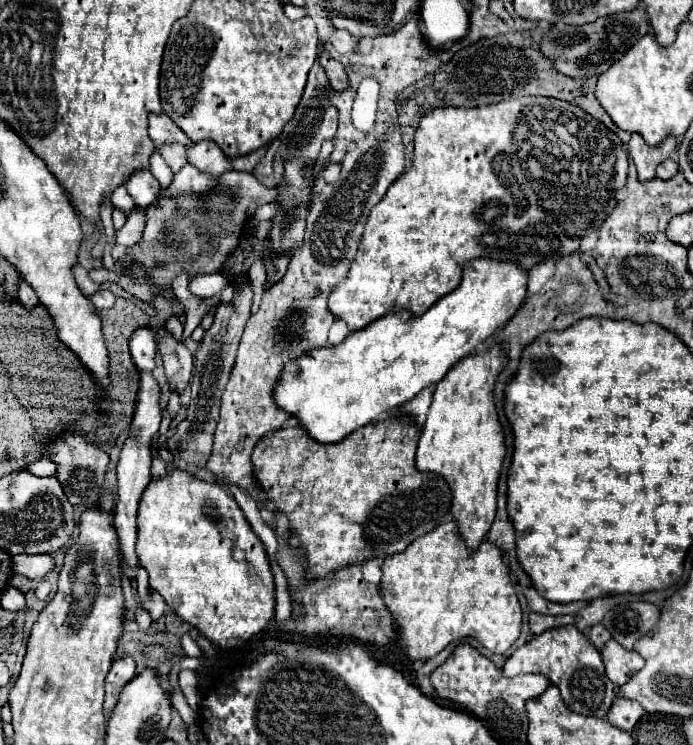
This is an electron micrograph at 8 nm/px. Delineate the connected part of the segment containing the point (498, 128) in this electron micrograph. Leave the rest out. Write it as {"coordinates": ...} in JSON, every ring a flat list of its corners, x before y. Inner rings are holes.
{"coordinates":[[527,96,527,98,519,98,519,100,509,100,509,102,499,102,499,104,491,104,491,106,477,106,477,108,451,108,451,106,449,106,449,108,435,108,435,110,431,110,431,112,427,112,427,114,425,114,425,116,423,116,423,120,421,120,421,124,419,124,419,128,417,128,417,134,415,134,415,156,413,156,413,166,411,166,411,168,409,168,409,170,407,170,407,172,405,172,405,174,401,174,401,176,399,176,399,178,397,178,397,180,395,180,395,182,393,182,393,184,391,184,391,186,389,186,389,190,387,190,387,194,385,194,385,198,383,198,383,200,381,200,381,202,379,202,379,204,377,204,377,206,375,206,375,208,373,208,373,210,371,210,371,214,369,214,369,218,367,218,367,224,365,224,365,234,363,234,363,240,361,240,361,244,359,244,359,250,357,250,357,256,355,256,355,262,353,262,353,264,351,264,351,270,349,270,349,276,347,276,347,280,345,280,345,282,341,282,341,286,335,286,335,290,333,290,333,292,331,292,331,296,329,296,329,308,331,308,331,312,333,312,333,314,335,314,335,316,337,316,337,318,341,318,341,320,345,320,345,322,347,322,347,326,349,326,349,330,353,330,353,332,355,332,355,330,363,330,363,328,365,328,365,326,367,326,367,324,369,324,369,320,375,320,375,318,381,318,381,316,383,316,383,314,387,314,387,312,397,312,397,310,403,310,403,308,405,308,405,310,411,310,411,312,413,312,413,314,423,314,423,312,425,312,425,310,427,310,427,308,429,308,429,306,433,306,433,304,435,304,435,302,437,302,437,300,439,300,439,298,441,298,441,296,445,296,445,294,449,294,449,292,451,292,451,290,455,290,455,288,457,288,457,286,459,286,459,282,461,282,461,274,463,274,463,264,465,264,465,262,469,262,469,260,473,260,473,258,493,258,493,260,505,260,505,262,511,262,511,264,515,264,515,266,519,266,519,268,523,268,523,270,527,270,527,272,529,272,529,270,531,270,531,268,533,268,533,266,537,266,537,264,541,264,541,262,545,262,545,260,557,260,557,258,563,258,563,256,571,256,571,254,575,254,575,252,579,252,579,242,581,242,581,238,583,238,583,236,587,236,587,234,589,234,589,232,597,232,597,230,599,230,599,228,601,228,601,224,603,224,603,220,605,220,605,218,607,218,607,216,609,216,609,214,611,214,611,212,613,212,613,208,615,208,615,206,617,206,617,198,615,198,615,194,617,194,617,192,619,192,619,190,621,190,621,188,623,188,623,186,625,186,625,182,627,182,627,166,629,166,629,162,627,162,627,152,625,152,625,148,623,148,623,142,621,142,621,138,619,138,619,136,617,136,617,134,613,134,613,132,611,132,611,130,609,130,609,128,607,128,607,126,605,126,605,124,603,124,603,122,599,122,599,120,597,120,597,118,593,118,593,116,591,116,591,114,587,114,587,112,585,112,585,110,581,110,581,108,579,108,579,106,575,106,575,104,571,104,571,102,563,102,563,100,557,100,557,98,543,98,543,96],[563,162,565,162,565,168,567,168,567,170,571,170,571,186,565,186,565,180,563,180,563,176,561,176,561,174,555,174,555,172,553,172,553,170,555,170,555,166,557,166,557,164,561,164,561,166,563,166]]}

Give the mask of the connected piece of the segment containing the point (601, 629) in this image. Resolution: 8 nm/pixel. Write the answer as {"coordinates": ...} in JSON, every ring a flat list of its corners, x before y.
{"coordinates":[[597,624,597,626,593,626,589,630,589,640,595,644,595,648,601,650,605,646,605,642,611,640,611,634,609,634,609,630,603,624]]}

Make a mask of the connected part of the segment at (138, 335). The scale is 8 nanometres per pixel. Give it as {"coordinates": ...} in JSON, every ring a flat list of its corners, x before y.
{"coordinates":[[147,328,137,330,131,336,129,346,131,346,131,356,133,356,135,366,139,370,153,372,153,368,155,368,155,334]]}

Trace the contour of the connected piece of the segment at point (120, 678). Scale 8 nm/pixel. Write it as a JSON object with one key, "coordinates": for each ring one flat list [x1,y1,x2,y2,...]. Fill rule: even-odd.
{"coordinates":[[123,656,119,660,113,660,107,680,105,680,105,706,103,708,107,714,115,708,119,694,121,694,123,686,127,684,127,680,131,680,135,676,135,668,137,668,137,664,131,656]]}

